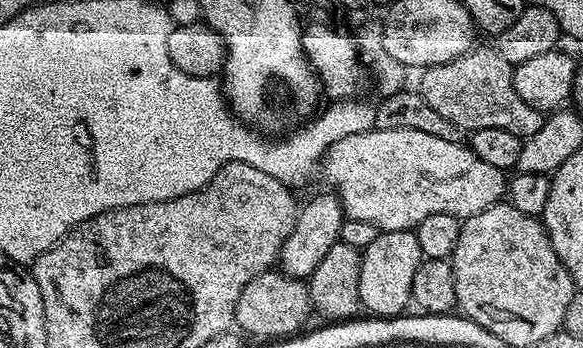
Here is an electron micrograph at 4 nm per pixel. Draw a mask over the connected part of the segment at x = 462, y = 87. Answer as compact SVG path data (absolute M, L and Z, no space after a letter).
M474 47L459 59L451 59L451 63L439 63L424 70L420 74L419 92L438 115L443 115L443 119L455 123L461 129L472 131L483 127L499 127L499 131L508 131L525 140L539 131L545 117L519 98L514 85L514 68L511 63L507 63L507 59L503 59L503 55L499 55L496 47Z

